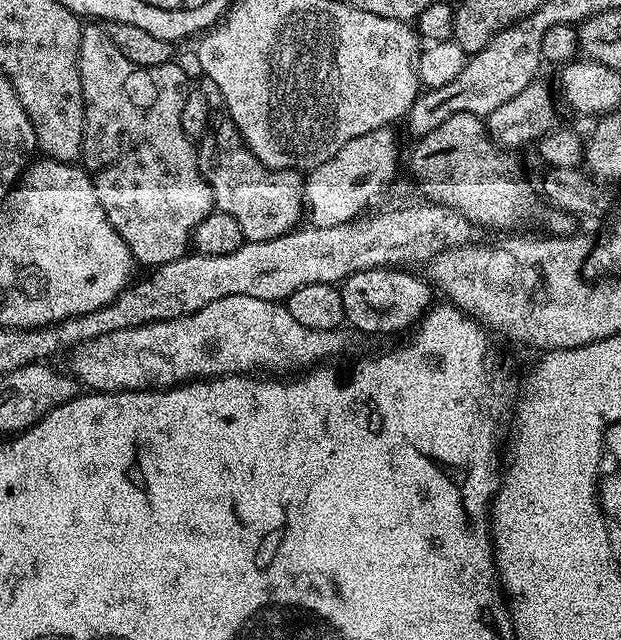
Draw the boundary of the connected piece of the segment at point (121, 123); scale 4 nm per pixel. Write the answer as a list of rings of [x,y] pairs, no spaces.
[[[101,24],[81,27],[81,43],[77,67],[85,101],[85,123],[80,161],[88,170],[99,204],[107,212],[115,232],[123,236],[136,263],[156,268],[185,257],[191,246],[193,230],[215,207],[211,188],[197,167],[198,147],[183,132],[179,116],[187,93],[187,79],[176,61],[155,68],[131,64],[111,40],[108,29]]]

